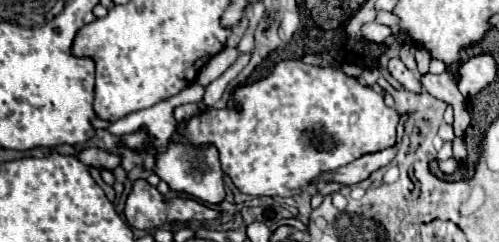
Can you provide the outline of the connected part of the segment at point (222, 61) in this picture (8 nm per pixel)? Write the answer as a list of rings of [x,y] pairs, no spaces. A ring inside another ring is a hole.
[[[224,47],[218,55],[214,55],[214,57],[202,67],[202,71],[200,71],[198,77],[196,77],[196,83],[200,83],[200,85],[210,85],[210,83],[212,83],[214,79],[218,79],[238,57],[240,57],[240,51],[238,51],[238,49]]]

